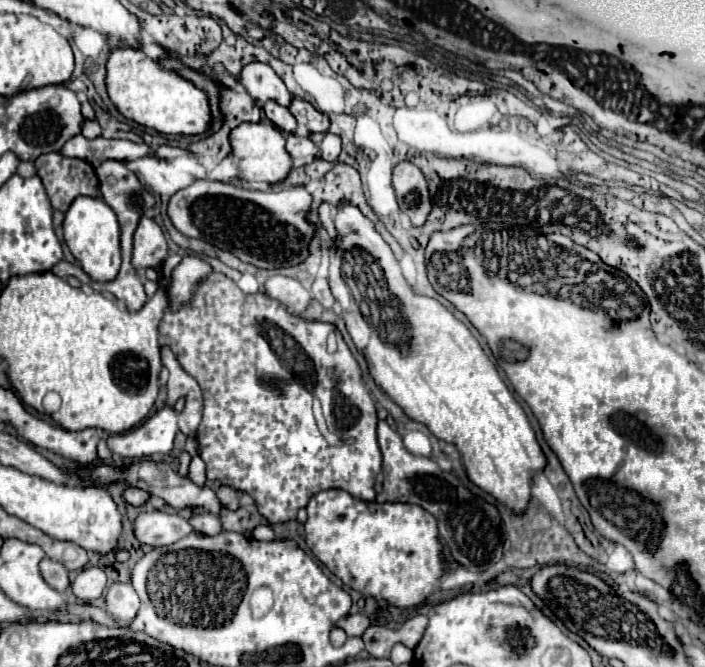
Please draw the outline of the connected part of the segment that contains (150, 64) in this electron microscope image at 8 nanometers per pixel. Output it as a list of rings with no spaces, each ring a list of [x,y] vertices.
[[[114,48],[106,62],[106,88],[118,112],[142,126],[162,134],[202,134],[210,124],[210,106],[206,94],[192,82],[162,68],[142,50]]]

